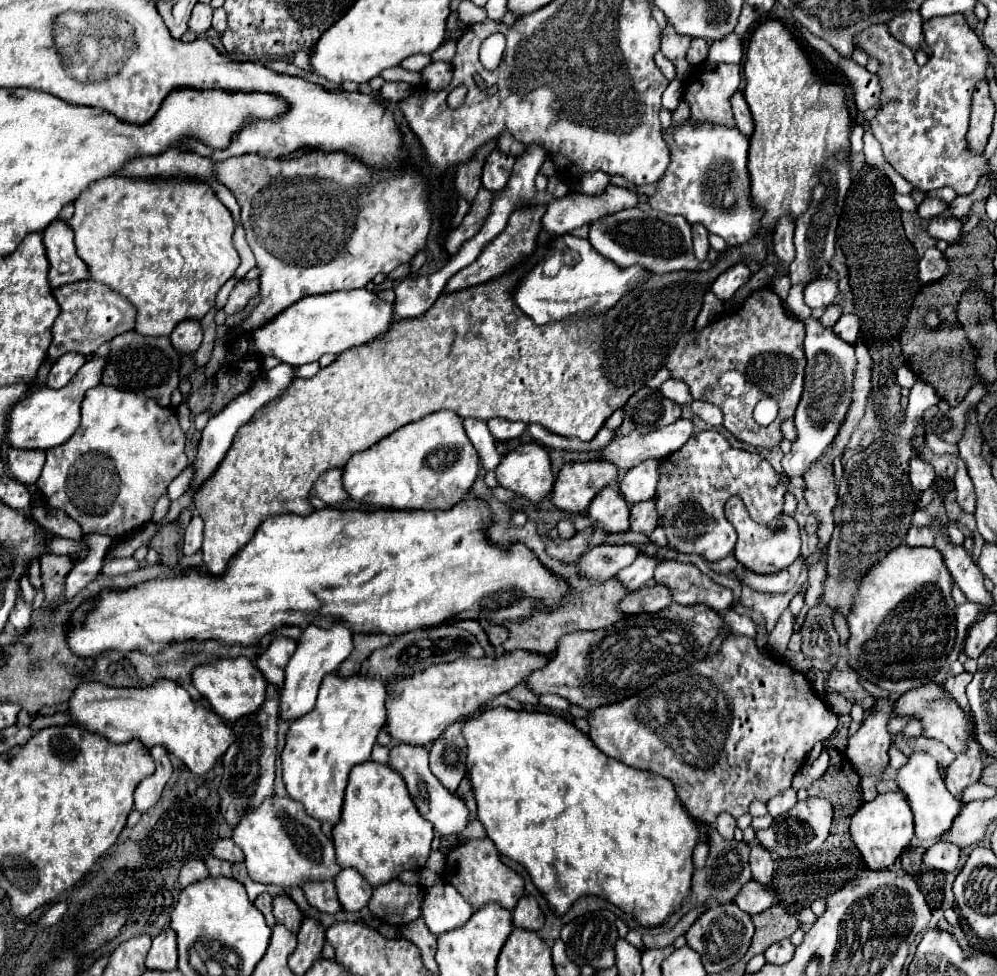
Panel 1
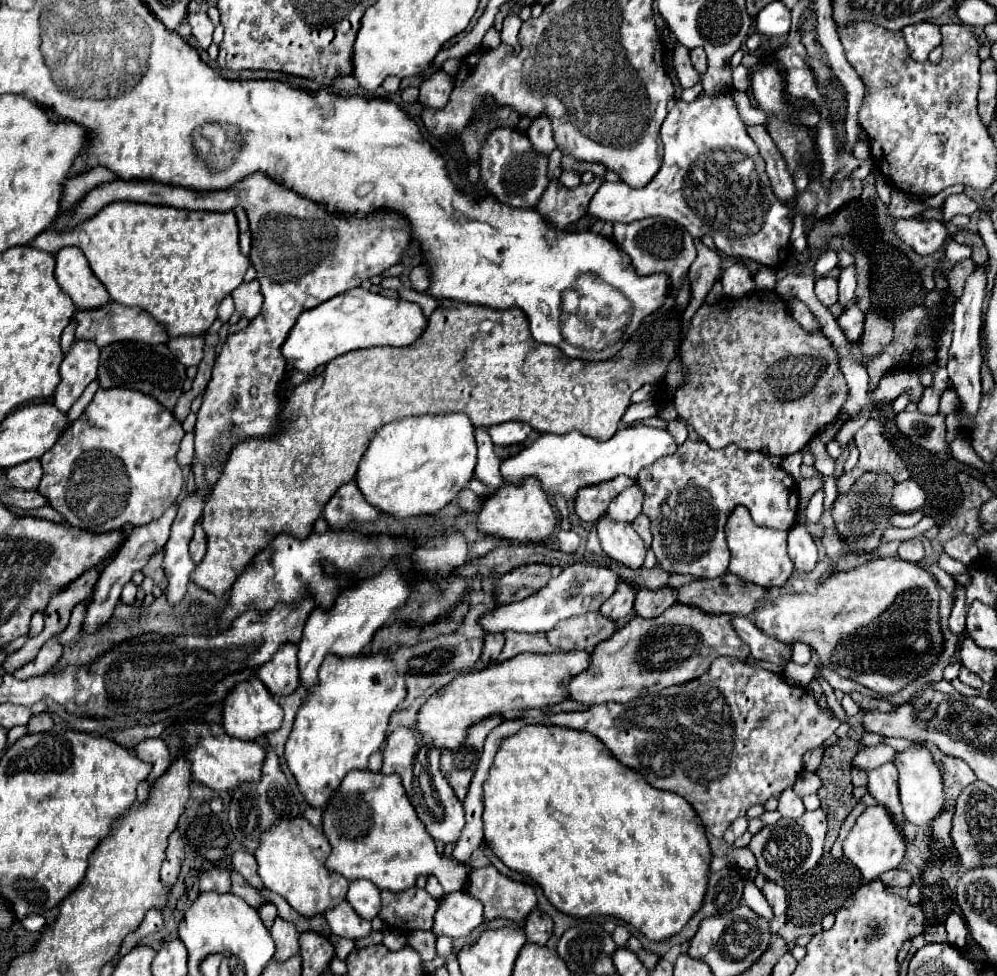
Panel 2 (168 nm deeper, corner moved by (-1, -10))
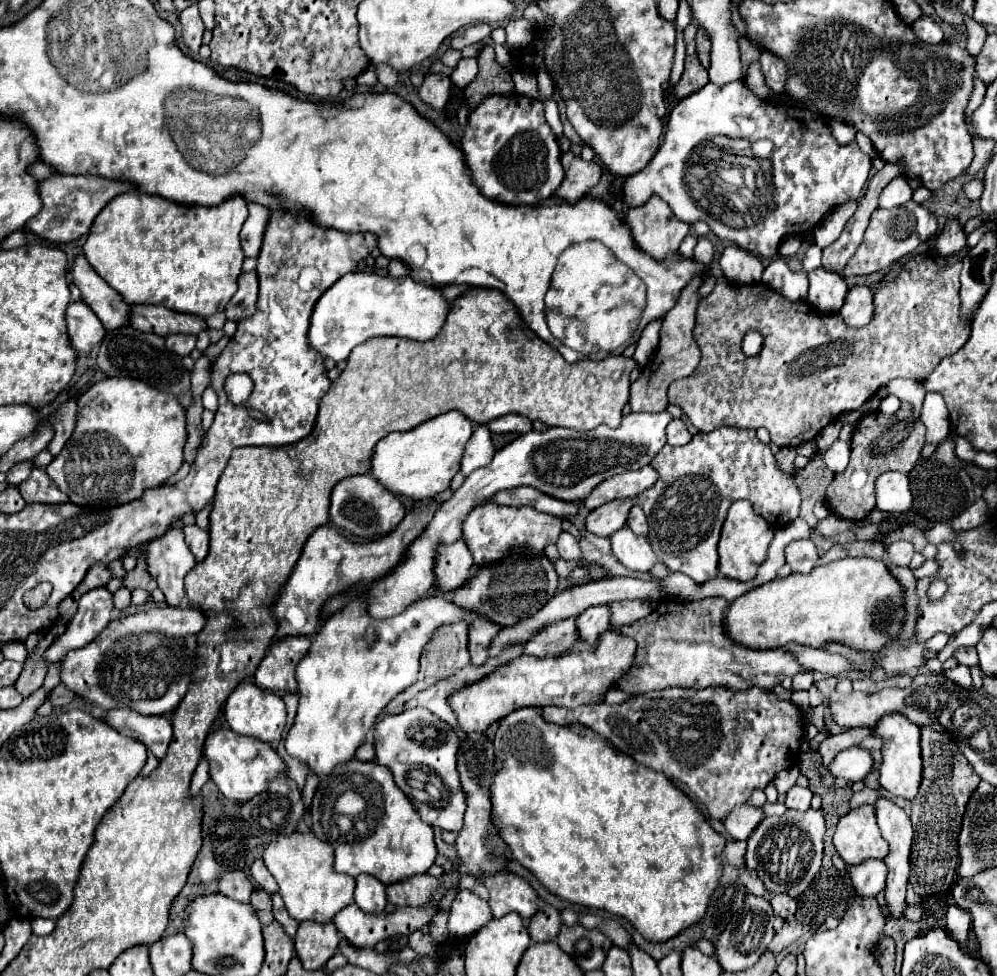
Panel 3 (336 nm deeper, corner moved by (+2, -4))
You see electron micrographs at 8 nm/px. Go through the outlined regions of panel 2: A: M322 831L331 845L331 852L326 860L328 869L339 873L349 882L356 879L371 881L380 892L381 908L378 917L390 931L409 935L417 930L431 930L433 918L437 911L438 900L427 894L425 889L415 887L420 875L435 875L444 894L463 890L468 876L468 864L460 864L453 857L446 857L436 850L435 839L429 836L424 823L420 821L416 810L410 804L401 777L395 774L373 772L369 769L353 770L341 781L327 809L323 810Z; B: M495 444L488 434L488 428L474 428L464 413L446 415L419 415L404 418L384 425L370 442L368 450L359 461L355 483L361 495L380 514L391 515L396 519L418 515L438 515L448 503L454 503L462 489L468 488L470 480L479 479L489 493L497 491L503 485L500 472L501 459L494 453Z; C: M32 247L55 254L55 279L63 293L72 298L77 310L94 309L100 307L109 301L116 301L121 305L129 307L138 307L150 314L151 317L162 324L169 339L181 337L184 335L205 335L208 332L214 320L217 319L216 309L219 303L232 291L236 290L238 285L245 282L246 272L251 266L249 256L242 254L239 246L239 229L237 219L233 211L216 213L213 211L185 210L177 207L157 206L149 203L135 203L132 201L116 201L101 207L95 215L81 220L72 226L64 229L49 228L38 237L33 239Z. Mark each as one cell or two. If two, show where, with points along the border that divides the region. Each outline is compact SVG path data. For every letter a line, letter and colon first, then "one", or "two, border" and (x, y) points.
A: two, border (414, 887), (409, 886), (399, 891), (384, 889), (381, 892)
B: two, border (475, 428), (476, 462), (473, 469), (474, 477)
C: two, border (55, 254), (62, 246), (77, 246), (84, 253), (91, 272), (104, 285), (111, 299)

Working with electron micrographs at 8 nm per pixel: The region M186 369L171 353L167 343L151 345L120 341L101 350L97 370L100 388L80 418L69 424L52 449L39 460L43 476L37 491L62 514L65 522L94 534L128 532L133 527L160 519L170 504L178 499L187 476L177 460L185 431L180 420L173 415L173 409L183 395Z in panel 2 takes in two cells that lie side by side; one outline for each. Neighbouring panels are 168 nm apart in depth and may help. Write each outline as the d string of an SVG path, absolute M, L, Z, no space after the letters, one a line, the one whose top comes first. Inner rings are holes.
M120 341L105 346L100 353L97 381L102 389L133 389L156 399L173 412L176 402L183 395L186 367L180 364L167 343L151 345L137 341Z
M98 388L94 398L86 406L80 418L73 421L72 424L69 424L55 445L52 446L52 449L49 449L44 453L43 457L40 457L39 461L43 467L43 476L37 491L42 494L42 497L47 499L48 504L55 511L62 514L65 522L68 522L73 527L85 529L85 531L94 534L110 533L111 531L128 532L133 527L146 525L147 523L156 521L156 519L160 519L163 513L170 507L170 504L178 499L187 476L185 469L181 468L177 460L179 445L184 435L185 431L183 431L180 420L173 415L173 412L165 409L156 399L153 399L145 393L140 393L140 391L133 391L133 389Z

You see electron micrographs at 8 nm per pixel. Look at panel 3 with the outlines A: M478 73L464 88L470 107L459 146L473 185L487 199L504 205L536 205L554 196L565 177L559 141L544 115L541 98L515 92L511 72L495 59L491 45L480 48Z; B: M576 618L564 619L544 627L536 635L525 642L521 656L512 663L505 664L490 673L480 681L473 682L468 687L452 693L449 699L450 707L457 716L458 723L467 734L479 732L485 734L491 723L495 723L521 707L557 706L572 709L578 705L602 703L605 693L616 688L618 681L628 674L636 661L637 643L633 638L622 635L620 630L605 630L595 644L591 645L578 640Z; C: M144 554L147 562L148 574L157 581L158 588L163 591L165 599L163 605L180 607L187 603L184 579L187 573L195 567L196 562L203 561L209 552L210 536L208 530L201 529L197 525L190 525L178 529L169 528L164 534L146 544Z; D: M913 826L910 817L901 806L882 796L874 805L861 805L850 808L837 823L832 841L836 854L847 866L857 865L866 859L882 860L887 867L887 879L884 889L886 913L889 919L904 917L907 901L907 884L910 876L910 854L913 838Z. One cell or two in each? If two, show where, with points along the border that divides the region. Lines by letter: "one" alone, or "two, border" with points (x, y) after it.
A: two, border (515, 94), (488, 94), (470, 110)
B: two, border (579, 641), (560, 654), (543, 657), (521, 655)
C: two, border (182, 529), (184, 542), (196, 561)
D: two, border (874, 805), (877, 826), (881, 836), (888, 845), (888, 850), (882, 860)

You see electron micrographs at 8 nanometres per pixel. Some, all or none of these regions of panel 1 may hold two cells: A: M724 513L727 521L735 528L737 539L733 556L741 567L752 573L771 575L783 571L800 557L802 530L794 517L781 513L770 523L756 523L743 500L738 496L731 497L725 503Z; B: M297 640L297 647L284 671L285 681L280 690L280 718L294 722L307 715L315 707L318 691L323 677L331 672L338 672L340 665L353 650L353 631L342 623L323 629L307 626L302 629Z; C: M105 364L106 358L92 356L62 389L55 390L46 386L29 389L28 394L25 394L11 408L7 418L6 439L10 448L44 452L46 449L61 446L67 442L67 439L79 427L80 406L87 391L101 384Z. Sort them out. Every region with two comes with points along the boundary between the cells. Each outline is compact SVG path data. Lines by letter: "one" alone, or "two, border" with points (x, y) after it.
A: one
B: one
C: one

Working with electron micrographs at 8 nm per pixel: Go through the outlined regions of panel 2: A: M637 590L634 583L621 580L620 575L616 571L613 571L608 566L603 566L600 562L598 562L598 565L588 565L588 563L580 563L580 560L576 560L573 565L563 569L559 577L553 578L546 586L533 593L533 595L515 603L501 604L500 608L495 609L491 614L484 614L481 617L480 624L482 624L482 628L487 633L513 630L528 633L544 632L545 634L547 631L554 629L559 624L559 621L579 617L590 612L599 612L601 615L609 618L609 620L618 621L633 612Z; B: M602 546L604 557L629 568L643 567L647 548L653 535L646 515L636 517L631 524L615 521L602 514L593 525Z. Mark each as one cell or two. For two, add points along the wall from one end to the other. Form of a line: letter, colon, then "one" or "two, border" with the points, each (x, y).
A: two, border (620, 579), (616, 584), (615, 590), (599, 607), (599, 611)
B: two, border (631, 523), (633, 531), (647, 547)

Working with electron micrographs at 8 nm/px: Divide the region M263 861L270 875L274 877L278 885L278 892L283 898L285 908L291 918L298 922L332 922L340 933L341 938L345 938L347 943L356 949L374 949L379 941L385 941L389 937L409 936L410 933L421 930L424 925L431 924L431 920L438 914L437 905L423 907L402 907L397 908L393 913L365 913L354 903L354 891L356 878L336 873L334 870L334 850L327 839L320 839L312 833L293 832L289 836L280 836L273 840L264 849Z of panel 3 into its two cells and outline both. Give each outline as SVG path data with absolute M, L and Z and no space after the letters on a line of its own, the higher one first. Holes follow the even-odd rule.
M293 832L289 836L280 836L264 849L263 861L270 875L278 885L278 892L283 898L285 908L291 918L298 922L330 923L342 908L354 903L356 878L336 873L334 870L334 850L327 839L320 839L312 833Z
M351 903L348 907L342 908L334 916L332 923L345 938L347 943L356 949L374 949L379 941L385 941L389 937L409 936L410 933L421 930L424 925L431 924L431 920L438 914L437 905L423 907L402 907L397 908L393 913L365 913L359 906Z

